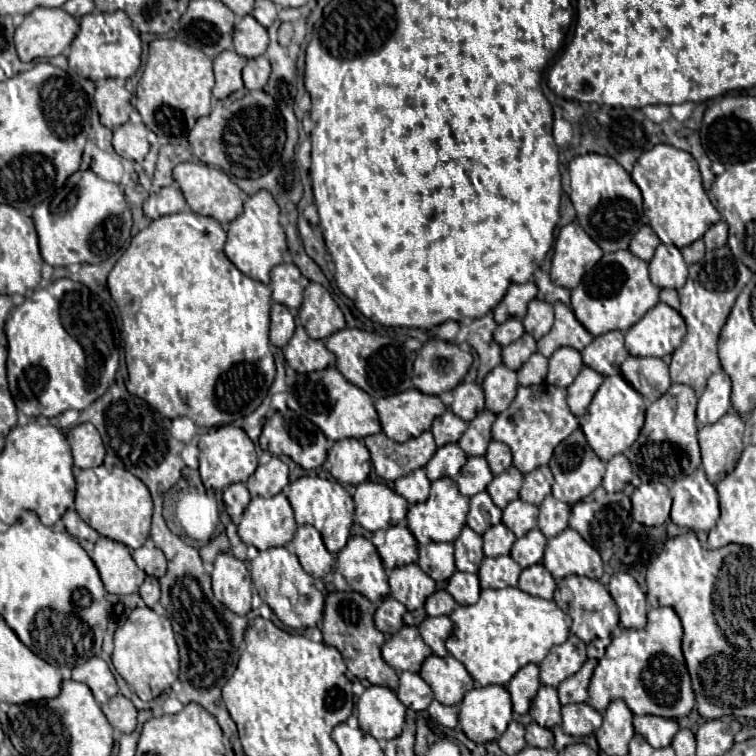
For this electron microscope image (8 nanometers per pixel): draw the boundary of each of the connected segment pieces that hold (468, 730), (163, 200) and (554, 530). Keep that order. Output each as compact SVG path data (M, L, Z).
M501 685L471 689L459 709L463 733L475 743L497 741L511 721L511 695Z
M169 185L159 189L157 193L151 193L151 197L143 205L143 211L149 219L159 219L163 215L179 213L185 209L187 209L185 197L177 185Z
M549 495L541 505L539 505L539 529L547 539L553 539L561 531L567 529L567 519L569 519L571 507L563 501L557 501L553 495Z

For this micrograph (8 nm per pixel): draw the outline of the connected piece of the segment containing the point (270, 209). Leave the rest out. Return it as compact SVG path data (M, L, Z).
M259 191L255 195L251 195L245 203L245 211L243 215L239 215L227 231L227 245L225 245L225 255L229 257L229 261L247 277L261 281L261 283L269 283L269 273L273 267L283 263L283 251L287 249L287 241L285 241L285 231L279 223L279 207L275 203L275 199L271 197L271 193L267 191Z

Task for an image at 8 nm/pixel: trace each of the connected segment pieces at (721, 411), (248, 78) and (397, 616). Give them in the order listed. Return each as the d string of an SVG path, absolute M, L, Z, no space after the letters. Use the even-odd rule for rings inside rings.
M723 371L711 375L697 403L699 425L709 425L719 421L731 409L729 395L731 395L731 379Z
M261 55L255 59L249 59L243 69L243 81L247 89L263 89L267 85L271 73L271 63Z
M387 597L381 601L375 613L375 627L383 631L385 635L393 635L403 627L403 615L405 615L405 605L395 601L393 597Z

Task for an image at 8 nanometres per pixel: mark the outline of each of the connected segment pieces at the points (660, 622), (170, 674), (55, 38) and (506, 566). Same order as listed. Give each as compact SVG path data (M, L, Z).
M671 607L651 609L647 625L635 633L641 637L639 649L633 649L633 631L629 629L623 629L621 635L611 641L605 657L593 671L587 703L603 713L613 699L623 699L635 715L657 715L667 719L687 717L695 707L695 693L689 671L685 671L681 653L683 629L677 613Z
M149 607L133 609L129 619L115 631L115 651L111 659L117 673L143 701L153 701L163 691L171 689L179 675L179 651L169 619Z
M37 7L15 31L15 47L21 61L61 55L79 31L79 23L65 9Z
M507 555L507 557L487 557L479 569L481 589L503 589L503 587L517 587L521 567Z

